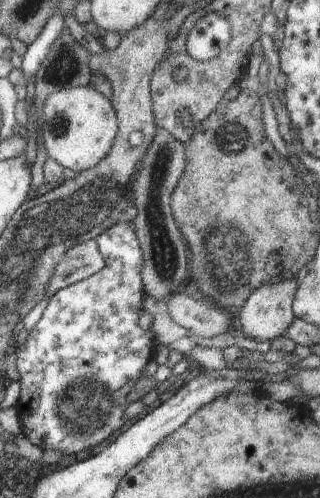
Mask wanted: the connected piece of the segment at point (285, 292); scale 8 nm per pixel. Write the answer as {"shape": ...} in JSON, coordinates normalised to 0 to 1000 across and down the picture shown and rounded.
{"shape":[[[928,558],[897,560],[872,564],[866,570],[816,572],[791,590],[778,592],[734,637],[738,657],[756,663],[763,677],[822,687],[825,683],[850,685],[888,673],[894,659],[922,641],[913,606],[928,582],[925,562]]]}

